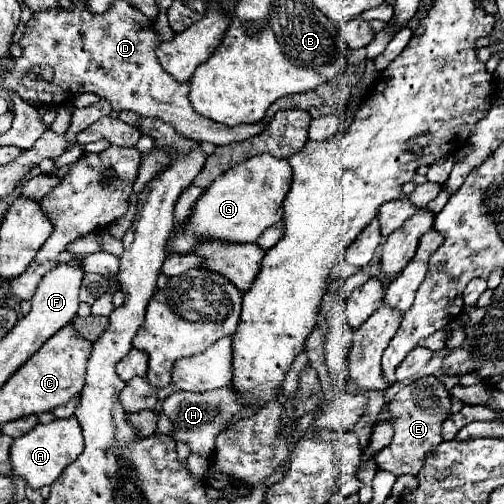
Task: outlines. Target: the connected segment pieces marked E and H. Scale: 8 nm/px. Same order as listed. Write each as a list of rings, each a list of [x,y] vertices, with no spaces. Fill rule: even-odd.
[[[423,376],[403,386],[393,396],[393,400],[389,400],[383,408],[383,414],[387,414],[387,422],[391,422],[395,434],[393,434],[393,442],[385,446],[385,450],[379,450],[375,454],[377,468],[387,470],[395,476],[401,476],[401,474],[417,476],[419,470],[425,466],[427,456],[443,442],[441,424],[451,414],[449,406],[451,406],[449,392],[445,390],[443,382],[435,376]]]
[[[223,386],[221,390],[209,390],[205,394],[189,394],[183,390],[173,392],[169,398],[163,400],[161,412],[173,422],[173,434],[175,442],[189,444],[189,450],[193,454],[199,454],[203,458],[211,458],[215,450],[215,440],[221,432],[221,428],[243,408],[239,402],[239,394],[233,386]]]

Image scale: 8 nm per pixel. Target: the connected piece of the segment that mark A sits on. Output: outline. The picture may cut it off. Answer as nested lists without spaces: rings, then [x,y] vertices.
[[[75,416],[65,420],[53,420],[49,424],[37,424],[29,434],[23,434],[21,438],[13,440],[9,462],[11,462],[11,474],[23,478],[31,488],[39,490],[47,484],[53,484],[59,474],[69,466],[83,448],[83,434],[81,426]]]

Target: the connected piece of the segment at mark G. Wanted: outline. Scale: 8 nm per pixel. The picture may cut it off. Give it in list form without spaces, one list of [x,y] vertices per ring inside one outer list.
[[[257,154],[235,168],[221,174],[195,202],[191,216],[171,230],[167,254],[191,254],[203,242],[229,242],[253,244],[261,232],[283,218],[283,200],[291,186],[291,166],[287,160],[277,160],[271,154]]]

